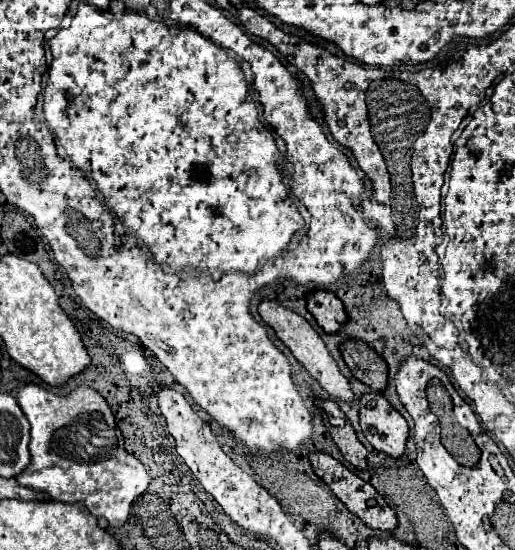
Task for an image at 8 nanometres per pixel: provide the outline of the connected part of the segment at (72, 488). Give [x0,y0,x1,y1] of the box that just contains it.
[16,383,150,527]

